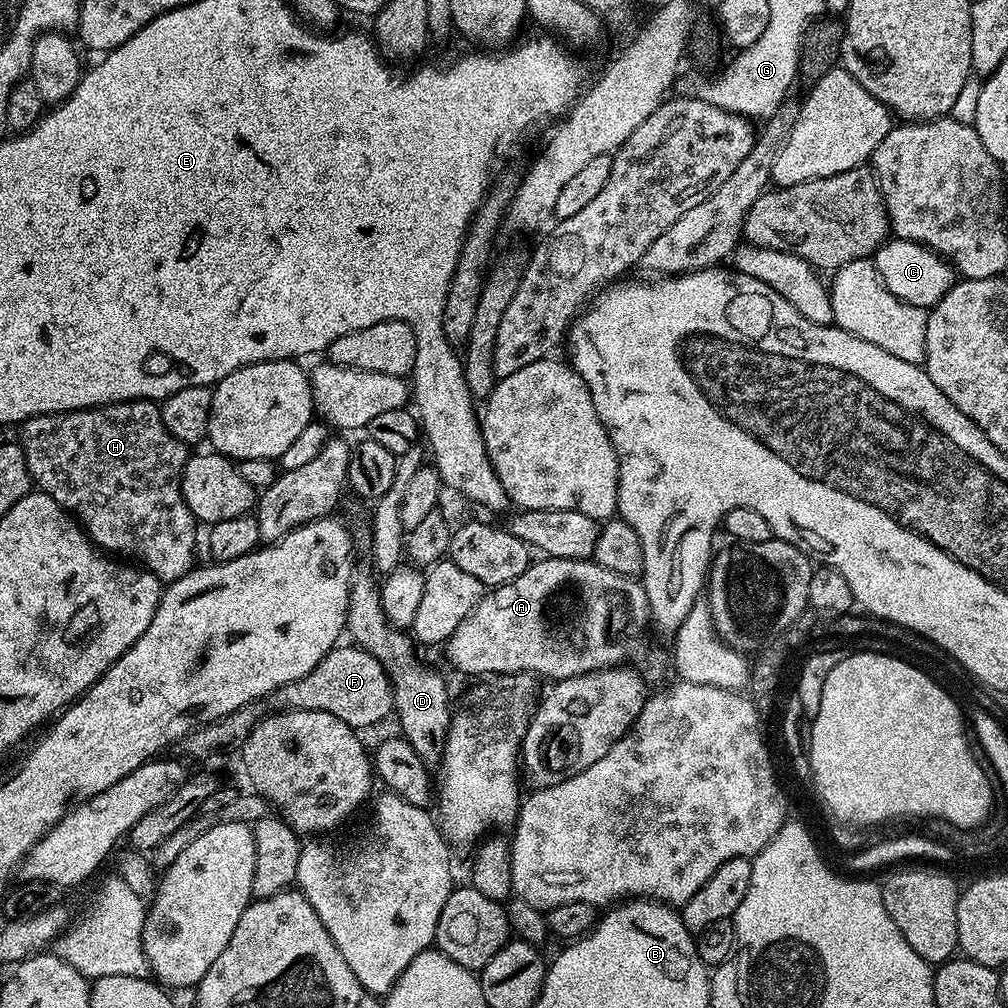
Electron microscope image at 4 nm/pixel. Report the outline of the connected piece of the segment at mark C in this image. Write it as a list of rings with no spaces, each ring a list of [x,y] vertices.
[[[885,239],[874,253],[874,263],[880,280],[892,294],[899,300],[905,300],[908,304],[925,310],[939,302],[952,289],[954,283],[951,263],[934,249],[914,240]]]

